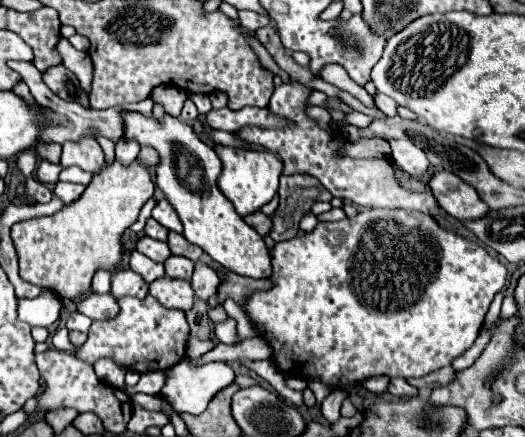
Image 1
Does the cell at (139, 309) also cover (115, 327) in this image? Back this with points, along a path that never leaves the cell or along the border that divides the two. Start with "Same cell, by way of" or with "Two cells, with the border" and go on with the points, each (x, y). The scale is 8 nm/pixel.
Same cell, by way of (130, 321)

